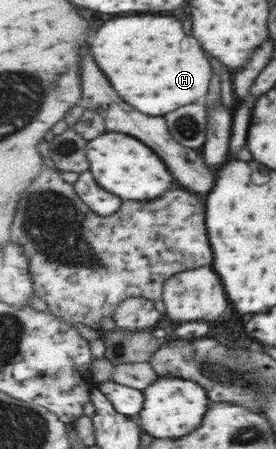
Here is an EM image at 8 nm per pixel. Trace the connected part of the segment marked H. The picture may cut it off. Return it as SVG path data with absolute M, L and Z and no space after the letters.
M170 16L116 18L106 22L100 28L100 32L92 36L90 44L98 64L104 68L104 72L108 72L108 78L112 80L112 84L116 84L116 90L120 92L120 96L124 96L124 100L128 100L132 106L140 108L146 114L166 116L182 106L196 104L210 94L214 66L210 64L210 58L206 56L200 42L194 36L186 34L184 24L178 18L170 18Z

